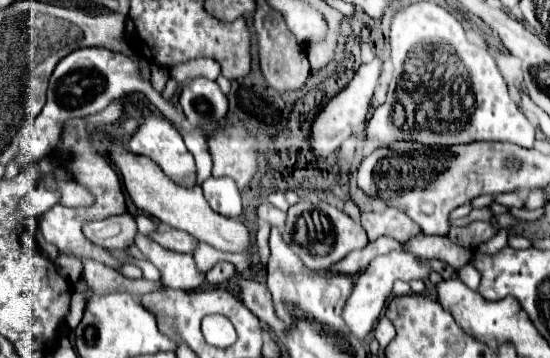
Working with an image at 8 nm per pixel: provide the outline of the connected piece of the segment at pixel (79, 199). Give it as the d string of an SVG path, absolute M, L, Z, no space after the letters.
M74 180L68 182L58 182L56 190L60 190L60 204L64 206L90 206L92 204L92 194L78 186Z

